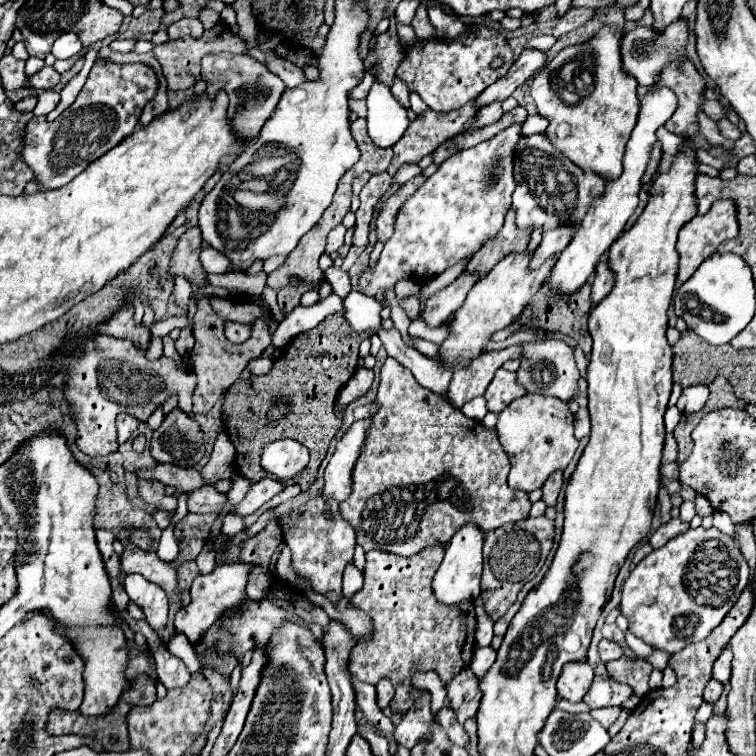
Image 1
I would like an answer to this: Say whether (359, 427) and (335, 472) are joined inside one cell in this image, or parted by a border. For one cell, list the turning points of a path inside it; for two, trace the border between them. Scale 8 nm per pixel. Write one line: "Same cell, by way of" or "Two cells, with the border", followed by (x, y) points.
Same cell, by way of (348, 450)

